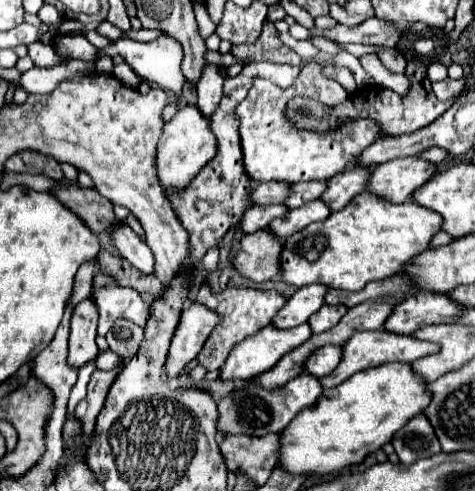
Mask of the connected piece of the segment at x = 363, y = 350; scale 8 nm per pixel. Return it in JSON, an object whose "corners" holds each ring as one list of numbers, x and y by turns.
{"corners":[[375,330,375,332,357,332,357,334,353,334,353,338,349,338,349,342,345,342,341,346,341,350,343,350,343,356,341,356,339,366,329,376,323,376,319,380,323,388,333,388,333,386,341,384,343,380,347,380,349,376,353,376,355,372,375,368,375,366,381,366,381,364,389,364,389,362,411,364,417,358,435,354,439,350,439,346,431,344,431,342,419,342,413,336,399,336,399,334,391,334,391,332,385,332,385,330]]}

